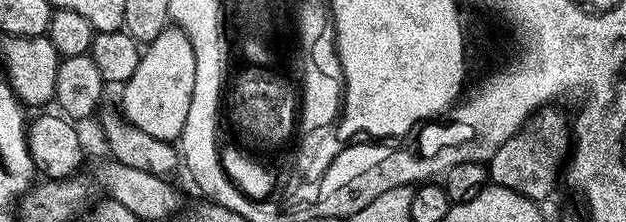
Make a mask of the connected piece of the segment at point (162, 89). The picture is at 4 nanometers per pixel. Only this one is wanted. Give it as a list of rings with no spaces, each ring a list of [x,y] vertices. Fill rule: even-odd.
[[[168,26],[166,31],[146,44],[140,54],[137,73],[122,84],[123,118],[141,129],[149,137],[178,140],[185,129],[185,117],[189,117],[189,101],[193,97],[195,80],[195,54],[193,45],[185,32],[178,27]]]

